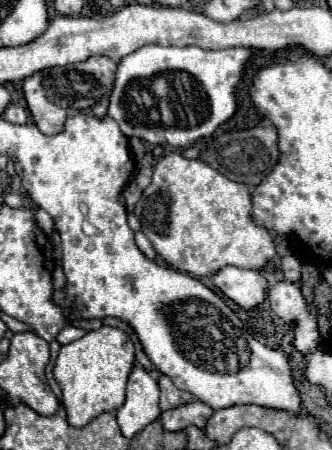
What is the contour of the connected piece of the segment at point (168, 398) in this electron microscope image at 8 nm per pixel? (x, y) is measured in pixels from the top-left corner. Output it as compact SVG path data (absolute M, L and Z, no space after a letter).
M161 375L159 387L161 387L161 403L159 403L161 405L161 411L175 409L177 405L185 405L189 401L195 401L195 397L189 391L177 389L167 375Z

